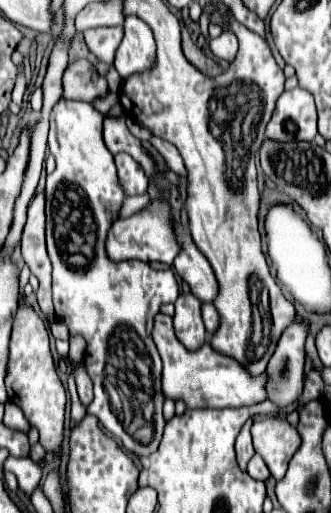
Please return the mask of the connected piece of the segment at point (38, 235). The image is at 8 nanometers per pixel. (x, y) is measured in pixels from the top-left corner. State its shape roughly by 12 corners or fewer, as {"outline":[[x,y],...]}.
{"outline":[[45,195],[29,205],[21,255],[39,279],[37,301],[51,317],[51,261],[45,249]]}

